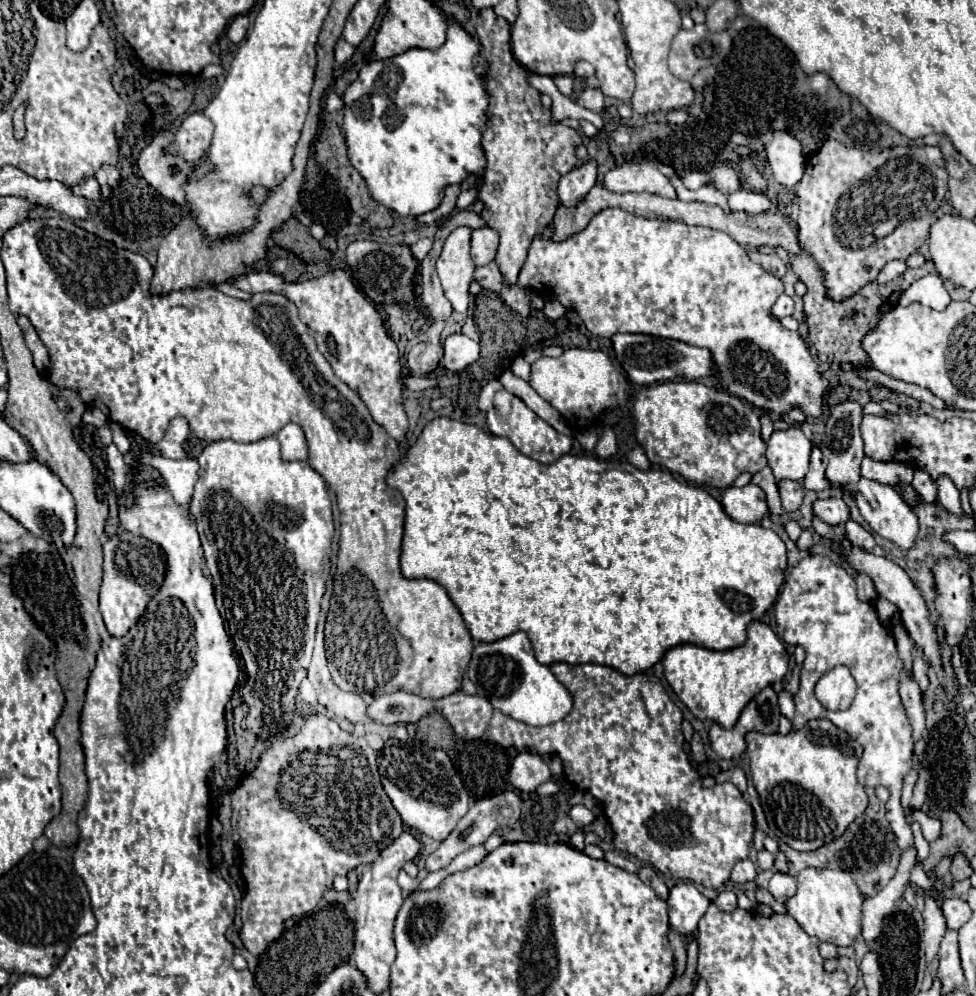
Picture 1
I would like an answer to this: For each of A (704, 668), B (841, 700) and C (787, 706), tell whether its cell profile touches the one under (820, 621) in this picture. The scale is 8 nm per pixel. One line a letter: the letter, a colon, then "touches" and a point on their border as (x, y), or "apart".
A: touches (780, 637)
B: touches (824, 675)
C: touches (794, 708)

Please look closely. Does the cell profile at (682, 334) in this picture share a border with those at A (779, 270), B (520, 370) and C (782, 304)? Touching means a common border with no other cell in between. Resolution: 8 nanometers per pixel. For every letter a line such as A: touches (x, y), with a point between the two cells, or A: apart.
A: touches (761, 266)
B: apart
C: touches (771, 308)

